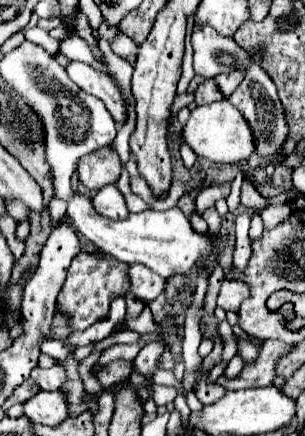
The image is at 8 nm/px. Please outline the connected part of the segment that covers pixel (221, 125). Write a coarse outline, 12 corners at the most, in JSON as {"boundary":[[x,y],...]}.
{"boundary":[[228,100],[194,108],[182,134],[198,156],[238,164],[256,152]]}

